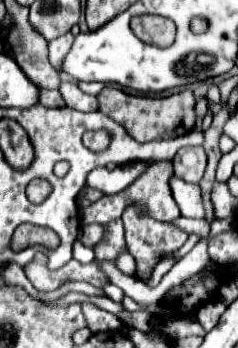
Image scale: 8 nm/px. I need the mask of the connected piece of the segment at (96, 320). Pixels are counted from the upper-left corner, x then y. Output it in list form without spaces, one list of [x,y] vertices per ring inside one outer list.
[[[81,302],[81,308],[83,308],[83,314],[85,314],[85,318],[87,318],[87,326],[89,326],[91,332],[121,330],[121,326],[123,326],[113,314],[109,314],[109,312],[97,308],[97,306],[91,304],[91,302]]]

